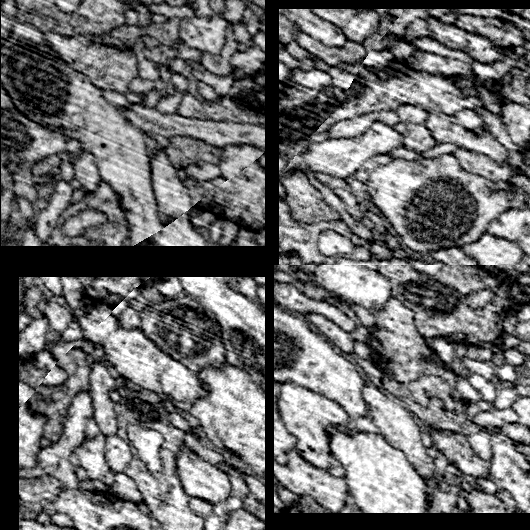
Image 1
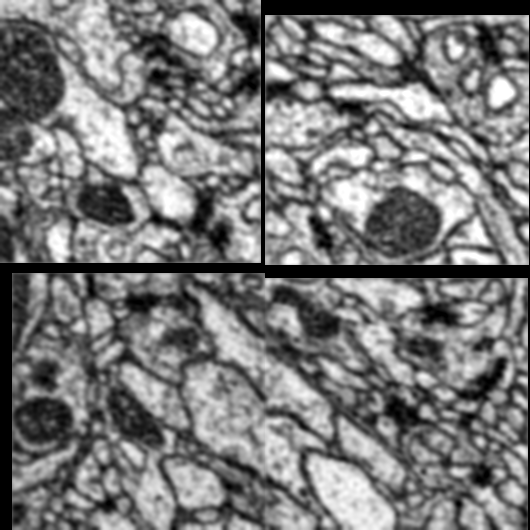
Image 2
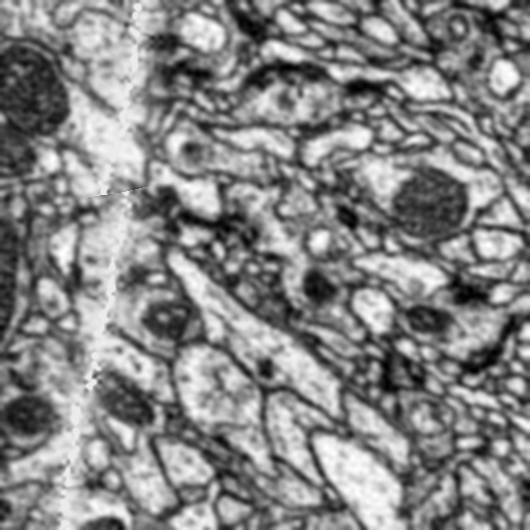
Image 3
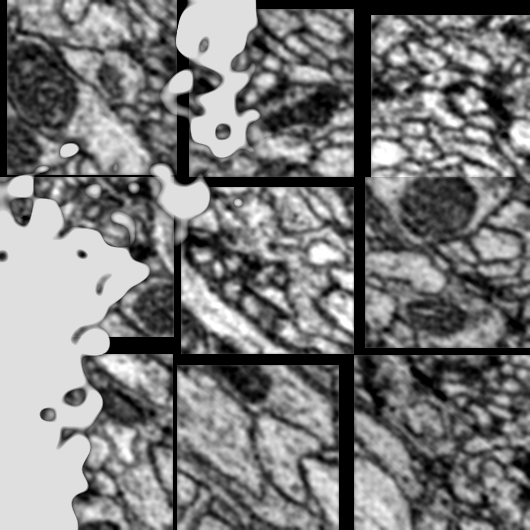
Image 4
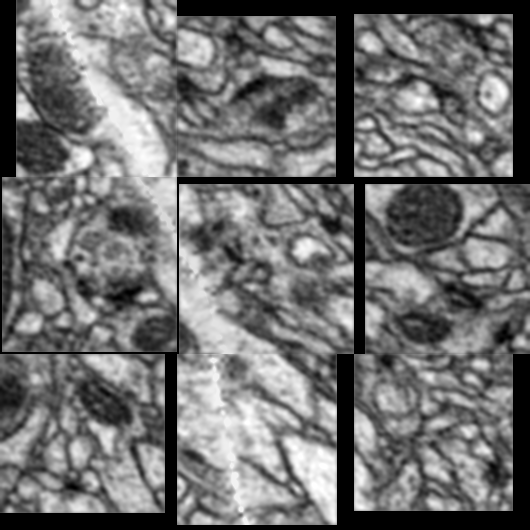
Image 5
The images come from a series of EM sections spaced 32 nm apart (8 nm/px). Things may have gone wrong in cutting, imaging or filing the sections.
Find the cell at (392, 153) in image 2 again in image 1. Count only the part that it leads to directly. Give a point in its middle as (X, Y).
(419, 138)

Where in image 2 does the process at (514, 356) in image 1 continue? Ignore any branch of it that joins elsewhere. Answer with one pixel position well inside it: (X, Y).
(513, 414)

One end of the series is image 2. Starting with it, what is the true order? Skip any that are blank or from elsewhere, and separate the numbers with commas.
2, 3, 5, 4, 1

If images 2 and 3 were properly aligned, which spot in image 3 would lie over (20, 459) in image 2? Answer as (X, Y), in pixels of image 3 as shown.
(6, 455)

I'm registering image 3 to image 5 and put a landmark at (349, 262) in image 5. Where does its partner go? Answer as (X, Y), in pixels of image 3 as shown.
(365, 253)

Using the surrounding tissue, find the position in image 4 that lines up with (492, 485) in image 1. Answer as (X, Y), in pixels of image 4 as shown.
(485, 510)

